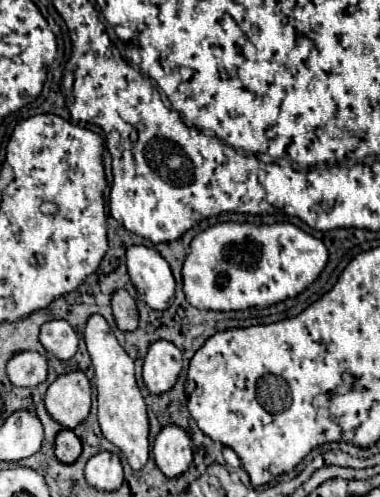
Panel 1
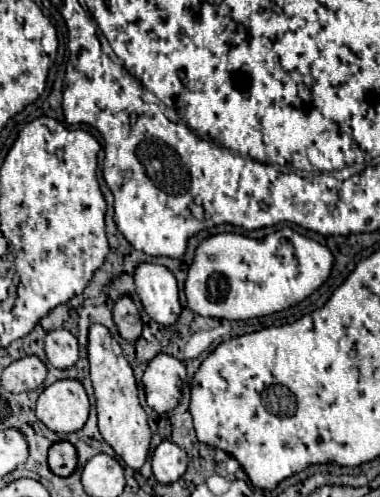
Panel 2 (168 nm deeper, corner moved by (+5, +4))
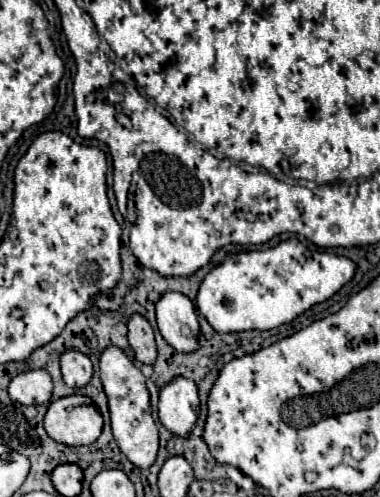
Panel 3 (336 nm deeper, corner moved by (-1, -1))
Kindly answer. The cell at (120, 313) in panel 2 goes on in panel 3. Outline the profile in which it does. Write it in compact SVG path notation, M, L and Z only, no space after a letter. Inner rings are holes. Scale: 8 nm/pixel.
M132 314L128 320L128 342L134 350L134 356L142 364L152 364L156 360L156 342L154 330L148 320L140 314Z

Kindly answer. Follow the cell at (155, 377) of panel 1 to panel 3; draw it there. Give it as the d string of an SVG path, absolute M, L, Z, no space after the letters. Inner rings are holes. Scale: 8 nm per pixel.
M184 376L172 378L166 386L160 388L158 396L158 418L160 422L178 436L192 430L200 412L200 400L194 380Z

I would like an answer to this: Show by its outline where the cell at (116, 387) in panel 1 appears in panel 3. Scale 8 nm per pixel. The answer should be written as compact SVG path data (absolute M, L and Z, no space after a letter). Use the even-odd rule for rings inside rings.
M108 346L100 354L100 380L108 396L112 434L120 452L138 468L146 470L154 464L158 454L158 426L150 412L150 396L144 384L142 372L134 366L124 350L118 346Z

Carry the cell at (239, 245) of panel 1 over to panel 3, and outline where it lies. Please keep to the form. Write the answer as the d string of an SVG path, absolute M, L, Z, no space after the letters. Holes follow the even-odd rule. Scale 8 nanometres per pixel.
M290 238L268 250L230 252L202 280L196 308L216 332L270 330L292 322L296 316L328 300L352 276L356 264L344 256L310 250L300 240Z

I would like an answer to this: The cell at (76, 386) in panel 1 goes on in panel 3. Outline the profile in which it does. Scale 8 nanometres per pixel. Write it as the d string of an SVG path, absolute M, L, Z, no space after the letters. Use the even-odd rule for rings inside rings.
M72 394L50 402L44 416L48 436L66 446L92 444L102 432L102 414L88 396Z

